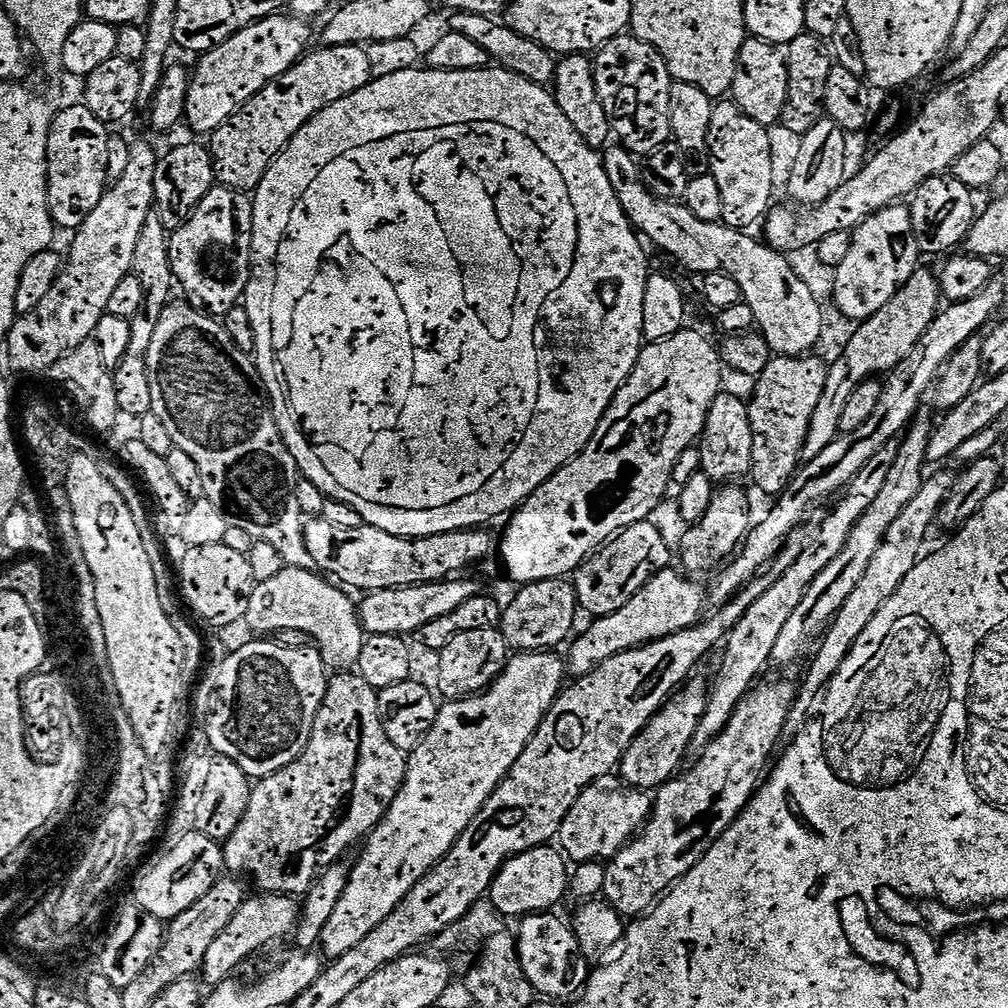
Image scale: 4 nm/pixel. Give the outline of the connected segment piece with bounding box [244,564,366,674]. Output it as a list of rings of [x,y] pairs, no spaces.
[[[296,564],[285,566],[282,571],[270,579],[257,581],[252,587],[250,596],[245,601],[244,622],[256,631],[256,634],[268,634],[264,632],[277,632],[283,634],[290,630],[298,630],[306,633],[316,643],[328,646],[328,652],[321,653],[322,665],[327,671],[334,674],[353,671],[360,662],[361,650],[366,639],[366,633],[360,624],[359,605],[364,593],[358,587],[343,588],[323,575],[315,571],[308,571],[296,567]]]

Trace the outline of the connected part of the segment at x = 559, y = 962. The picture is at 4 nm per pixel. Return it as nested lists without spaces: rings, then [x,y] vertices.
[[[549,910],[523,917],[519,923],[521,924],[519,930],[516,930],[517,948],[522,970],[535,993],[541,997],[544,995],[548,998],[564,998],[570,992],[568,978],[574,958],[577,959],[578,956],[578,944],[571,925],[554,914],[556,913]]]

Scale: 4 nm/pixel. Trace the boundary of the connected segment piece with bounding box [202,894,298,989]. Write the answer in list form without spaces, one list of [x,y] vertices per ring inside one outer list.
[[[256,894],[256,897],[245,899],[237,913],[230,919],[229,925],[210,943],[205,953],[202,969],[203,983],[209,989],[218,987],[222,981],[233,975],[235,968],[243,960],[248,960],[259,948],[264,948],[275,936],[283,932],[291,933],[297,926],[298,904],[288,894]]]

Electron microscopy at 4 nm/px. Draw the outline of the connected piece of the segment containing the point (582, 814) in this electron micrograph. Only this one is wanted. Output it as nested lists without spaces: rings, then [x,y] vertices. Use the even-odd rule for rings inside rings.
[[[619,775],[599,776],[588,787],[580,790],[580,797],[566,814],[559,830],[558,848],[576,866],[592,861],[611,861],[612,857],[617,856],[624,849],[625,844],[643,829],[652,811],[653,803],[653,797],[647,791],[627,787]]]

